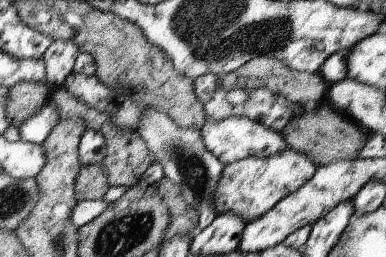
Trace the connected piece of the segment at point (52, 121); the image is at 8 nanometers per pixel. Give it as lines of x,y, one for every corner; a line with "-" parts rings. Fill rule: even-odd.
48,98
36,114
16,125
20,130
20,140
41,145
60,118
58,107

